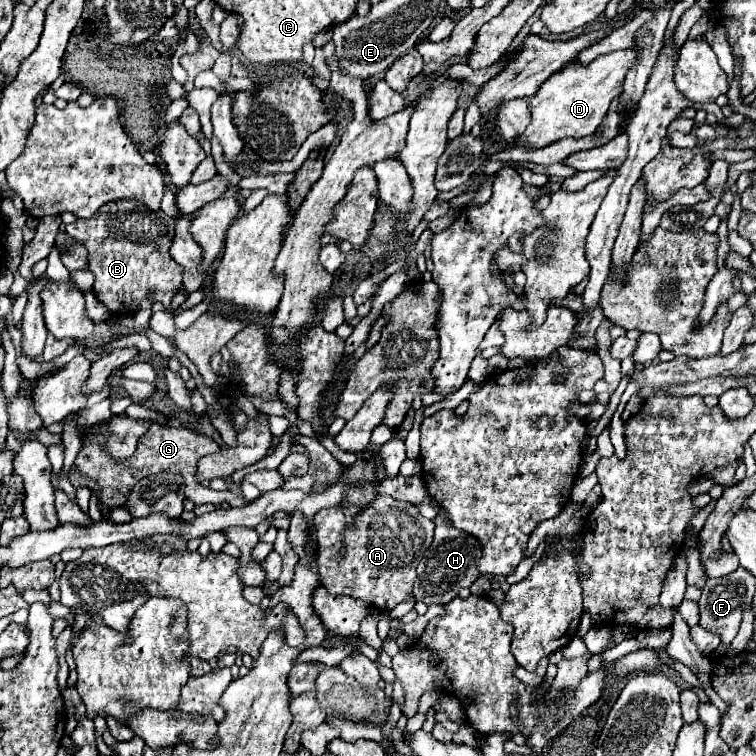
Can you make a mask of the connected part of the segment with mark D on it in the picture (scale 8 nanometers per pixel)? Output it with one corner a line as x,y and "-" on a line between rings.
628,48
628,50
618,50
618,52
598,56
588,66
582,66
578,60
570,62
558,74
552,74
538,88
538,92
530,96
528,100
530,124
518,136
516,144
530,150
538,150
562,138
592,136
600,126
602,118
606,116
610,102
618,94
622,94
624,76
634,66
634,62
636,62
636,50

